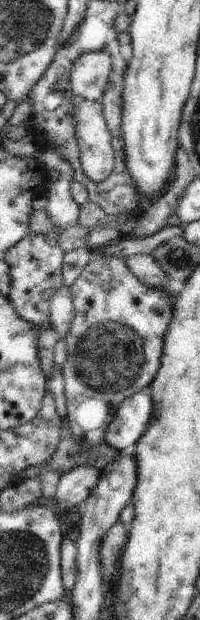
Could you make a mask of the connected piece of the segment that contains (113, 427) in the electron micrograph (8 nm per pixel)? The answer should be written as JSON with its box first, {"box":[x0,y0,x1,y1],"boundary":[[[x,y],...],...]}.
{"box":[104,386,154,452],"boundary":[[[150,386],[123,400],[106,427],[104,444],[118,452],[130,444],[136,444],[150,424],[150,414],[154,412],[152,406]]]}

